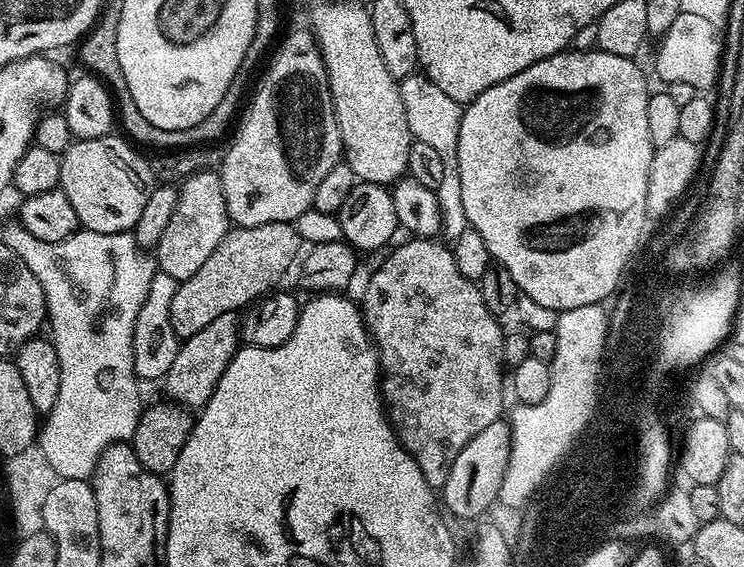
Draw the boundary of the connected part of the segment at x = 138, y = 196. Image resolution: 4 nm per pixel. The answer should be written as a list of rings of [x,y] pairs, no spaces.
[[[120,134],[73,139],[62,153],[59,188],[66,198],[70,198],[70,206],[74,206],[74,214],[78,214],[81,229],[98,234],[132,232],[135,229],[154,187],[152,165],[139,154]]]

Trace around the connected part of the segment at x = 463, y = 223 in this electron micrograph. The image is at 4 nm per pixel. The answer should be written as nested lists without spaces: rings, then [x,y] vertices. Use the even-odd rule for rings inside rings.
[[[413,74],[399,81],[402,110],[406,110],[406,126],[410,126],[413,140],[427,142],[442,157],[442,183],[436,187],[438,206],[442,210],[442,232],[449,241],[456,240],[468,228],[466,210],[462,207],[462,178],[458,170],[458,130],[464,108],[454,98],[449,98],[439,86],[423,74]]]

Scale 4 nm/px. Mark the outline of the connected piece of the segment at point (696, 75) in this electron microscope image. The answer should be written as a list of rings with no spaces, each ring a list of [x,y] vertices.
[[[681,11],[657,44],[656,72],[664,80],[663,83],[689,83],[697,92],[707,91],[715,85],[720,72],[721,54],[724,52],[721,27],[703,16]]]

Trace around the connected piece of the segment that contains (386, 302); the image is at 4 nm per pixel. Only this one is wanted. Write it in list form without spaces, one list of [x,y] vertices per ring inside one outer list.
[[[408,238],[405,244],[397,243],[387,253],[388,257],[380,264],[380,269],[368,280],[364,288],[364,304],[362,300],[362,315],[364,324],[368,328],[368,335],[372,337],[372,343],[376,346],[376,354],[380,357],[380,395],[387,405],[388,418],[392,422],[392,429],[400,440],[400,445],[418,462],[418,470],[422,470],[422,476],[434,490],[443,489],[446,478],[450,474],[450,466],[454,466],[454,458],[478,434],[478,430],[486,430],[490,422],[501,419],[504,408],[504,392],[506,396],[506,365],[504,363],[504,338],[505,329],[500,329],[501,321],[489,310],[486,302],[482,302],[479,283],[468,280],[462,274],[458,274],[458,266],[452,257],[451,247],[444,248],[432,238]]]

